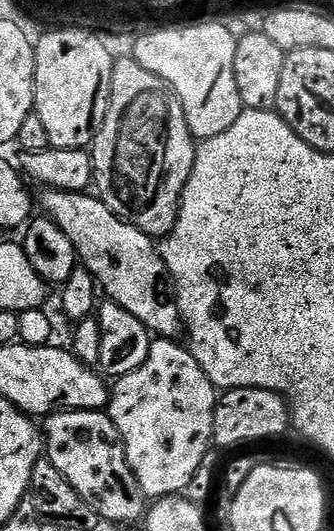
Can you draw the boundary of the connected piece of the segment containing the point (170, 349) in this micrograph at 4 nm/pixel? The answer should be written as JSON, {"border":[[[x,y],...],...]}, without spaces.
{"border":[[[156,337],[146,363],[142,363],[138,371],[130,371],[130,375],[115,378],[106,406],[106,412],[124,444],[130,471],[134,471],[134,479],[138,479],[138,487],[142,487],[144,496],[148,499],[183,494],[190,479],[194,479],[198,467],[202,467],[202,459],[214,445],[212,428],[218,390],[206,371],[202,371],[202,363],[194,359],[191,348],[183,344],[180,346],[178,342],[179,340],[170,337]]]}

